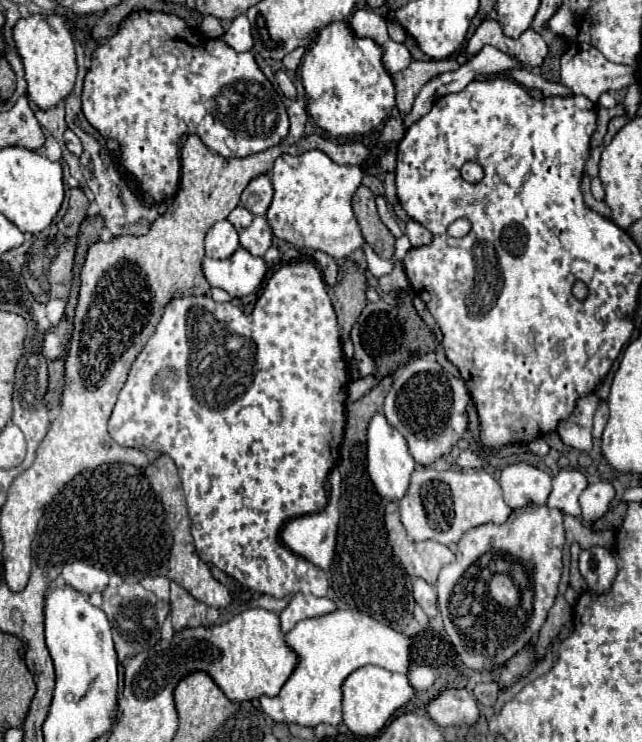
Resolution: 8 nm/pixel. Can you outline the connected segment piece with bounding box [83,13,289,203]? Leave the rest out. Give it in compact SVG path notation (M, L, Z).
M133 13L129 15L125 21L123 21L123 27L117 31L117 35L113 35L105 45L97 47L95 53L93 53L93 65L91 69L87 71L85 75L85 87L83 87L83 113L87 117L87 121L103 135L103 137L109 137L109 139L115 139L119 141L121 145L121 163L123 167L139 181L141 189L145 193L149 193L155 203L161 203L165 201L167 197L171 197L179 186L181 177L181 165L178 148L174 148L173 145L179 145L179 139L181 135L197 135L211 151L223 155L223 157L249 157L249 155L255 155L255 153L261 153L265 149L271 149L275 145L279 145L287 133L289 133L289 117L287 117L287 111L285 111L285 105L279 97L279 93L273 89L273 85L269 83L269 79L261 73L261 69L257 67L255 59L251 53L237 53L235 49L231 49L229 45L225 45L223 41L219 39L207 39L207 37L201 37L201 35L195 35L191 33L191 29L187 29L185 21L181 21L179 17L175 15L165 15L165 13Z

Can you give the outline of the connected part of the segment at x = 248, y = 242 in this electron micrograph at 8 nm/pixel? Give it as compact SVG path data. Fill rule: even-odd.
M253 217L253 223L239 233L241 247L253 255L263 255L273 243L273 231L265 217Z

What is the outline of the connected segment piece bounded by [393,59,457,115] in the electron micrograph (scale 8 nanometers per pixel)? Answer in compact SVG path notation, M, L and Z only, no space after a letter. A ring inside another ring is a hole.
M441 59L441 61L411 61L411 65L399 73L393 75L393 81L397 85L397 109L401 111L401 115L409 113L409 109L413 107L413 101L417 97L417 93L421 91L421 87L431 81L433 77L447 73L447 71L455 71L457 69L457 61L455 59Z

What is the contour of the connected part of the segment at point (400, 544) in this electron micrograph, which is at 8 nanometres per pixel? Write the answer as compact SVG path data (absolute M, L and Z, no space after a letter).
M389 503L385 507L385 527L389 533L393 553L399 557L407 575L421 577L427 583L435 585L441 567L453 561L455 557L453 551L437 541L423 541L423 543L411 541L405 533L405 527L399 521L397 503Z

